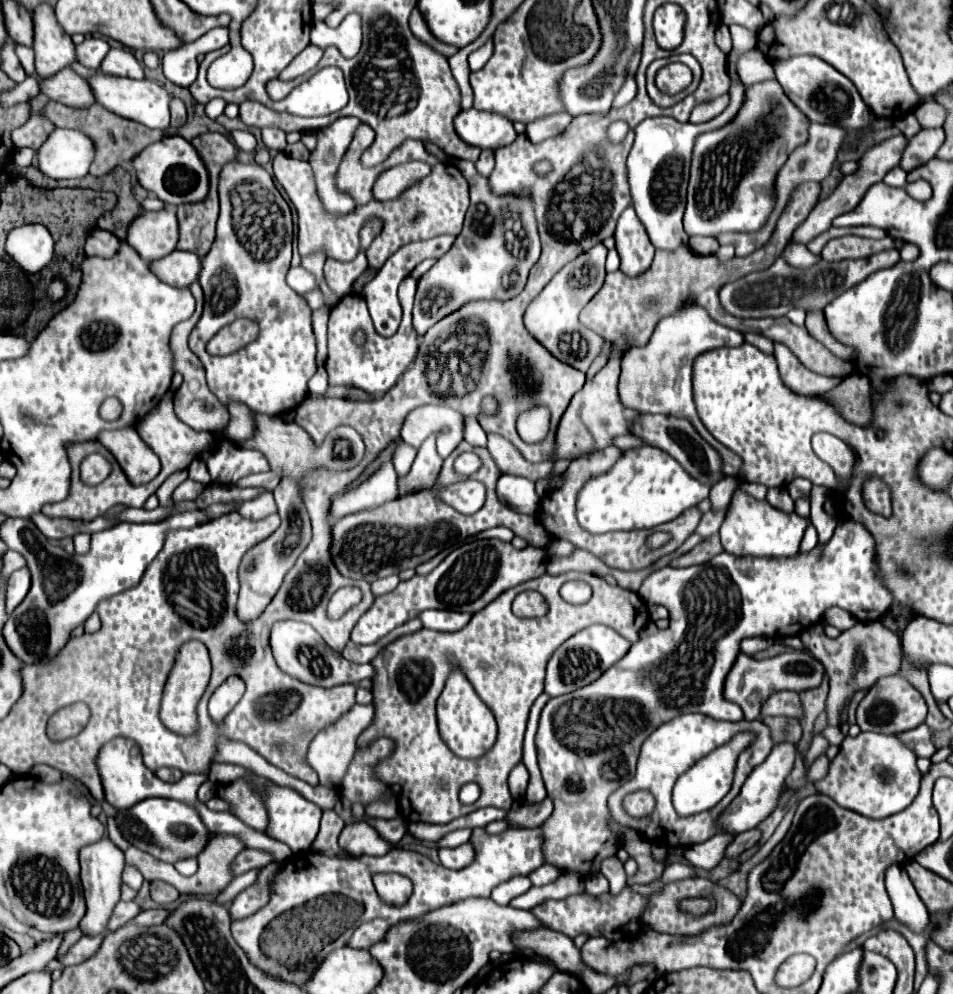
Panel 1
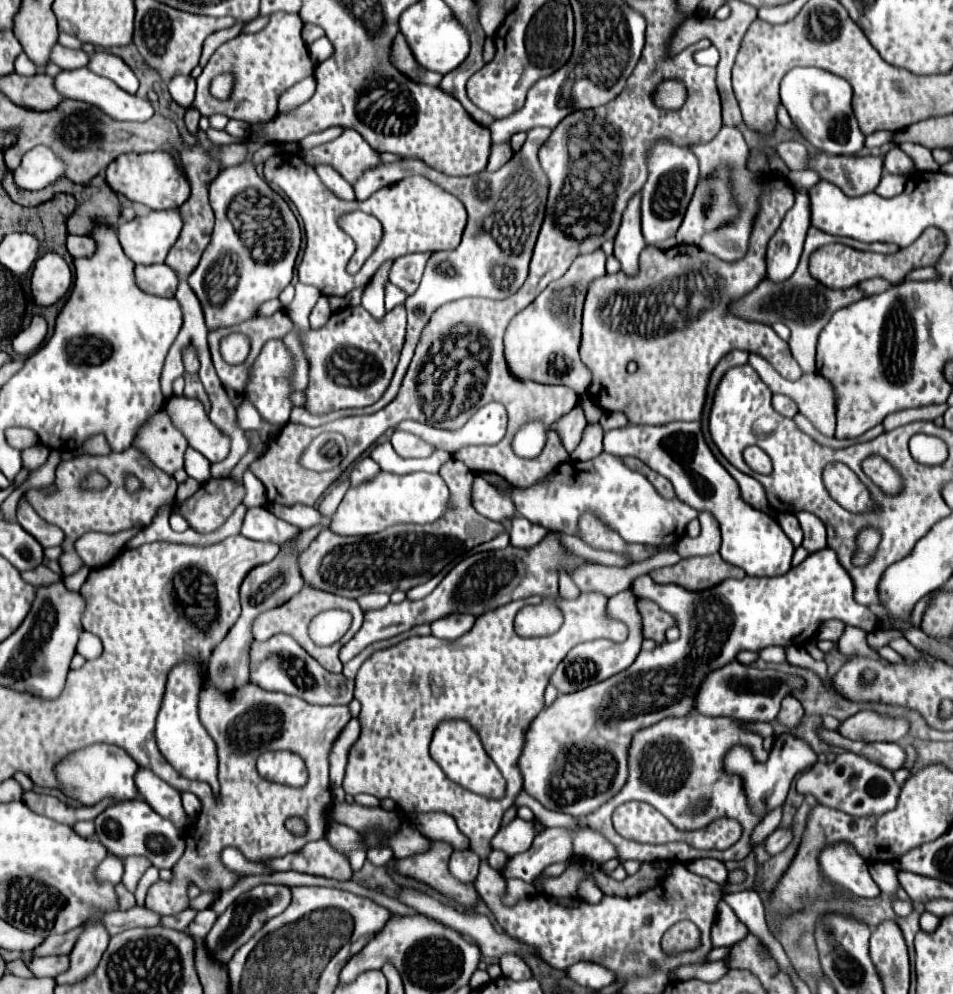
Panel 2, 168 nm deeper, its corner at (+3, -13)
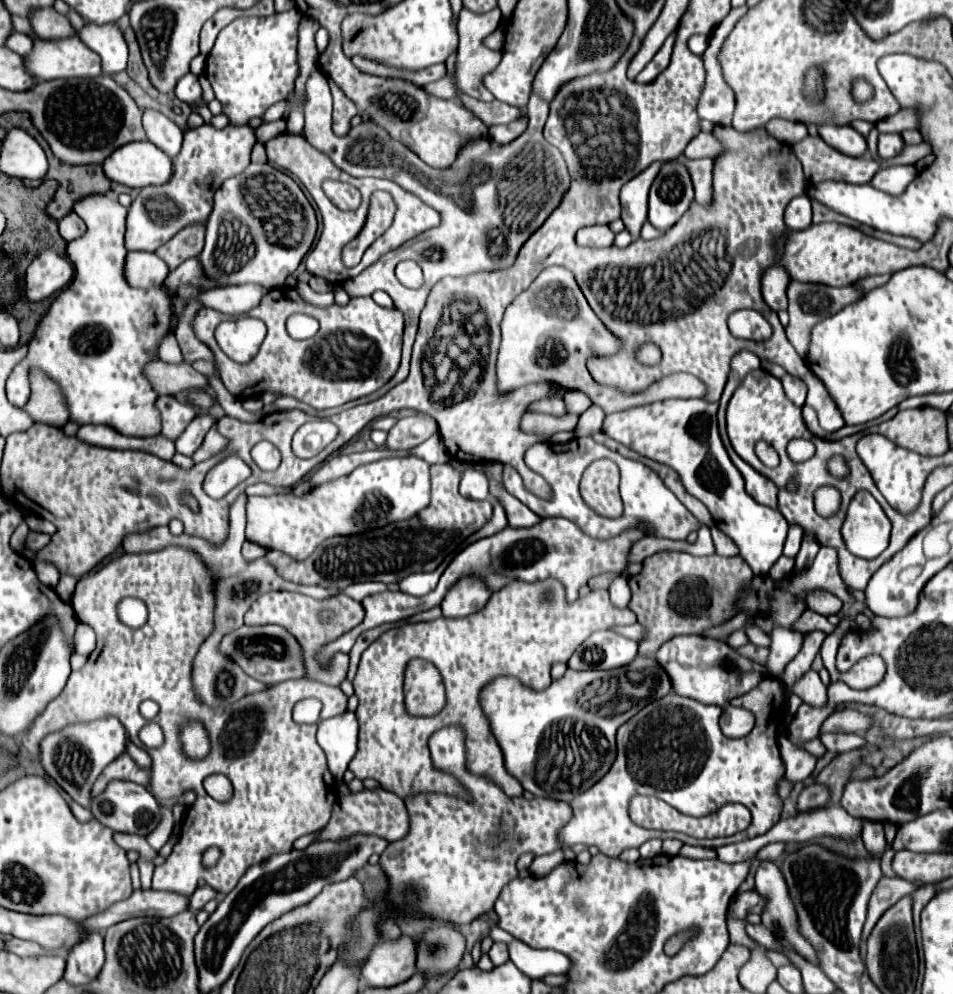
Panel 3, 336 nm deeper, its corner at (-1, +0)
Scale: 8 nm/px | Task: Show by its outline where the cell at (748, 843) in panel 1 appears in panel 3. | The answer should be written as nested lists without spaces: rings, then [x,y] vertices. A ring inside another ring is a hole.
[[[813,782],[811,786],[807,786],[801,792],[799,802],[797,802],[797,810],[811,810],[811,808],[817,808],[817,806],[825,806],[829,802],[829,798],[831,798],[829,788]]]

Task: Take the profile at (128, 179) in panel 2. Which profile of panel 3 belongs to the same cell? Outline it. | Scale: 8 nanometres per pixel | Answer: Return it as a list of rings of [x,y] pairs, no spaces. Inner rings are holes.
[[[147,140],[129,142],[117,148],[103,162],[103,170],[109,180],[125,184],[129,188],[165,184],[173,174],[171,158]]]

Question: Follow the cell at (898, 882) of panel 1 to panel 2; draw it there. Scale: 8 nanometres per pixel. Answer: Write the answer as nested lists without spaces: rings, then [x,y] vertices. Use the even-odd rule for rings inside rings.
[[[889,863],[889,865],[869,865],[869,871],[871,871],[873,881],[879,885],[881,893],[885,893],[889,897],[897,895],[897,889],[901,885],[899,885],[899,879],[897,879],[899,871],[893,867],[893,863]]]

